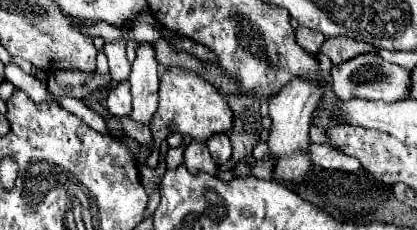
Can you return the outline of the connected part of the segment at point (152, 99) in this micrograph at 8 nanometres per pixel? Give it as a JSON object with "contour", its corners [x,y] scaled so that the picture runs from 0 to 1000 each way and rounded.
{"contour":[[[360,183],[331,191],[307,357],[321,426],[312,513],[355,539],[379,470],[379,261]]]}

